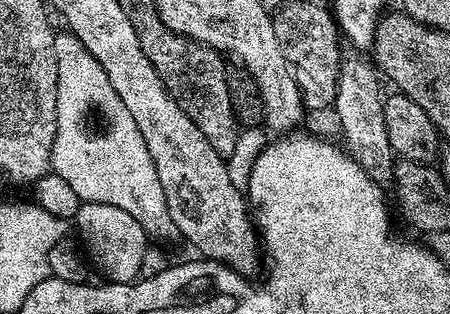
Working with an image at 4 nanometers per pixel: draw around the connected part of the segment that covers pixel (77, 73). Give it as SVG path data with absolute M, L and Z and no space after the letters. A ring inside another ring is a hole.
M68 30L58 31L56 35L54 35L53 45L55 46L55 62L57 63L57 133L55 134L55 142L53 143L53 149L51 150L51 158L49 159L51 172L62 177L64 181L66 181L68 185L70 185L72 189L75 190L75 193L78 195L78 198L80 198L81 201L87 203L107 203L109 206L117 206L120 210L125 210L127 213L131 214L131 217L135 218L135 220L139 222L139 225L142 226L143 230L146 232L149 238L155 238L155 236L158 236L159 239L165 240L169 235L174 235L175 229L173 227L173 223L171 222L171 214L167 210L167 198L163 194L163 186L159 182L159 174L155 174L155 162L151 162L151 154L147 150L147 142L143 142L143 134L139 134L139 126L135 126L135 118L131 118L131 113L127 110L127 106L123 106L123 102L119 98L119 94L115 94L115 86L111 86L111 82L107 78L107 74L103 70L103 66L99 66L99 62L93 55L89 53L87 46L83 46L83 42L79 42L79 38ZM92 104L97 104L98 110L101 111L103 115L105 115L105 132L88 132L88 130L84 128L85 119L87 119L89 116L89 107L91 107Z

